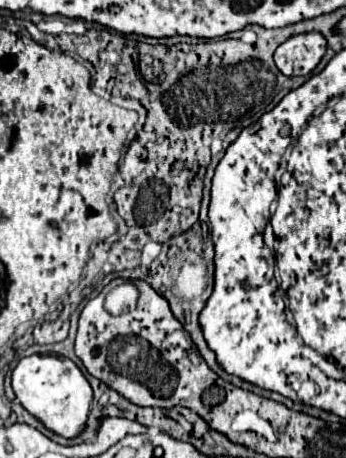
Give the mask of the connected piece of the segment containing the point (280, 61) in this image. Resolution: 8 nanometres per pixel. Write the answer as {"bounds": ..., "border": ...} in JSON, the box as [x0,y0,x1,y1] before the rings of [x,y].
{"bounds":[275,33,327,77],"border":[[[303,33],[287,39],[275,51],[275,65],[287,77],[309,75],[321,57],[325,55],[327,43],[319,33]]]}

